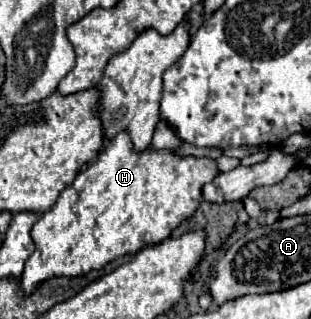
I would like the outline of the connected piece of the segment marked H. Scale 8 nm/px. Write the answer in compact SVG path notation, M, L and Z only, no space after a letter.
M127 132L117 134L97 156L99 160L77 174L55 206L31 228L35 252L17 278L23 296L49 278L87 276L109 262L163 242L201 204L201 188L217 176L213 160L181 158L169 150L133 152Z

